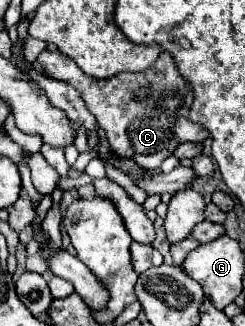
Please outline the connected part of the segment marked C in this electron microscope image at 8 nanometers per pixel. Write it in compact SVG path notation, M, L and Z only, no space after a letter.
M44 49L38 55L38 61L52 79L78 89L86 109L106 131L110 149L114 153L124 153L124 157L132 157L132 161L140 161L144 169L160 169L162 161L170 157L180 143L202 143L210 137L204 125L190 121L188 111L194 99L192 85L180 75L172 55L166 51L162 51L160 57L142 73L118 73L108 79L92 79L60 51Z

